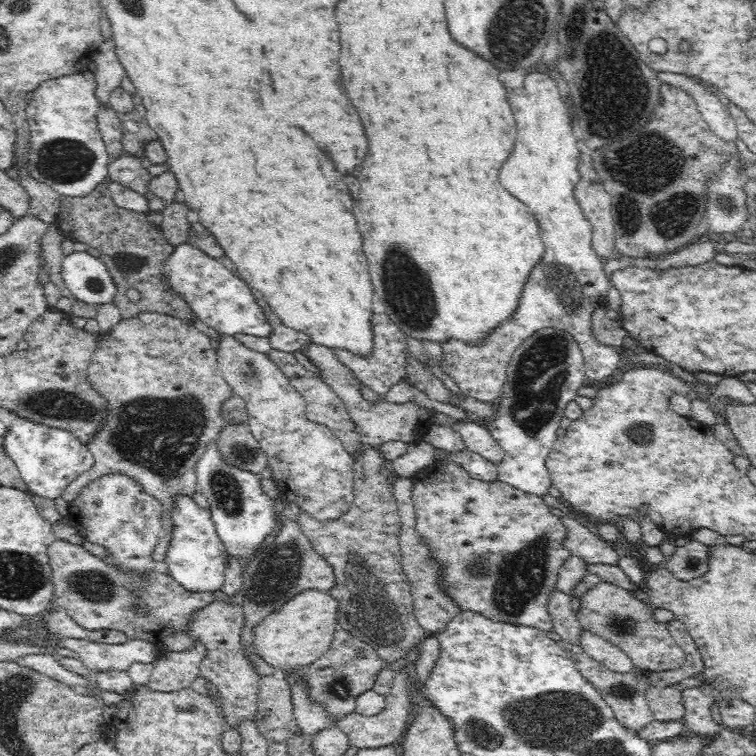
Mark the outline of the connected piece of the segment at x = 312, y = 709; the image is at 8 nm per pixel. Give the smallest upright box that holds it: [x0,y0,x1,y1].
[293,679,332,736]

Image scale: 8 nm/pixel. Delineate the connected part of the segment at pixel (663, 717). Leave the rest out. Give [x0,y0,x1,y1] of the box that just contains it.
[647,684,685,722]

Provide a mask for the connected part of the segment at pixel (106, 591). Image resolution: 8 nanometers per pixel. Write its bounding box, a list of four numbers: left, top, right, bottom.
[48,538,214,644]

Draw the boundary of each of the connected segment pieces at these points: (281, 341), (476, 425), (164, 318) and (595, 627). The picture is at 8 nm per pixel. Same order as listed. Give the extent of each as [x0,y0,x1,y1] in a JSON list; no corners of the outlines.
[[254,292,311,354],[438,414,504,464],[62,313,234,510],[577,581,686,671]]

